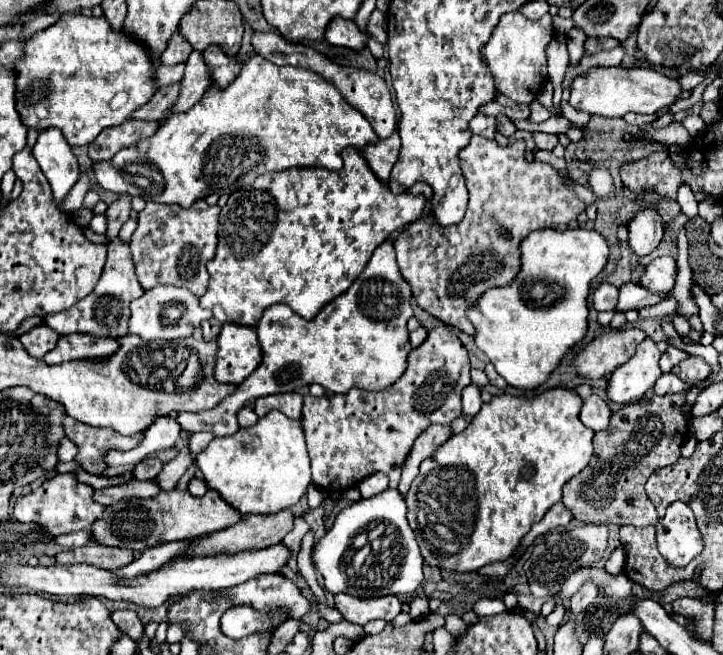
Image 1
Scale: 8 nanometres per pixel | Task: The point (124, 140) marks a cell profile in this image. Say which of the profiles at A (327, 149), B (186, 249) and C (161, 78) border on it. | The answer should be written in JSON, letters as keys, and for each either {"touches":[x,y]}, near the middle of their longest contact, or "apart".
{"A":{"touches":[128,146]},"B":"apart","C":"apart"}

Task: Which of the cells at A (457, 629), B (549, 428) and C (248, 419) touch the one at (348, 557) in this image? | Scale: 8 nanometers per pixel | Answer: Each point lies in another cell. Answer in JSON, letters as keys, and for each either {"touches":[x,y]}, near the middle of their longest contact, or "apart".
{"A":"apart","B":{"touches":[412,530]},"C":"apart"}

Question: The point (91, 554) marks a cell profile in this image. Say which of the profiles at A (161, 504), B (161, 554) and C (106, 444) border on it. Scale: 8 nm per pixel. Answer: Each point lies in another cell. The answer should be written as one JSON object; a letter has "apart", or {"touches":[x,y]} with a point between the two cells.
{"A":{"touches":[113,546]},"B":{"touches":[123,566]},"C":"apart"}

